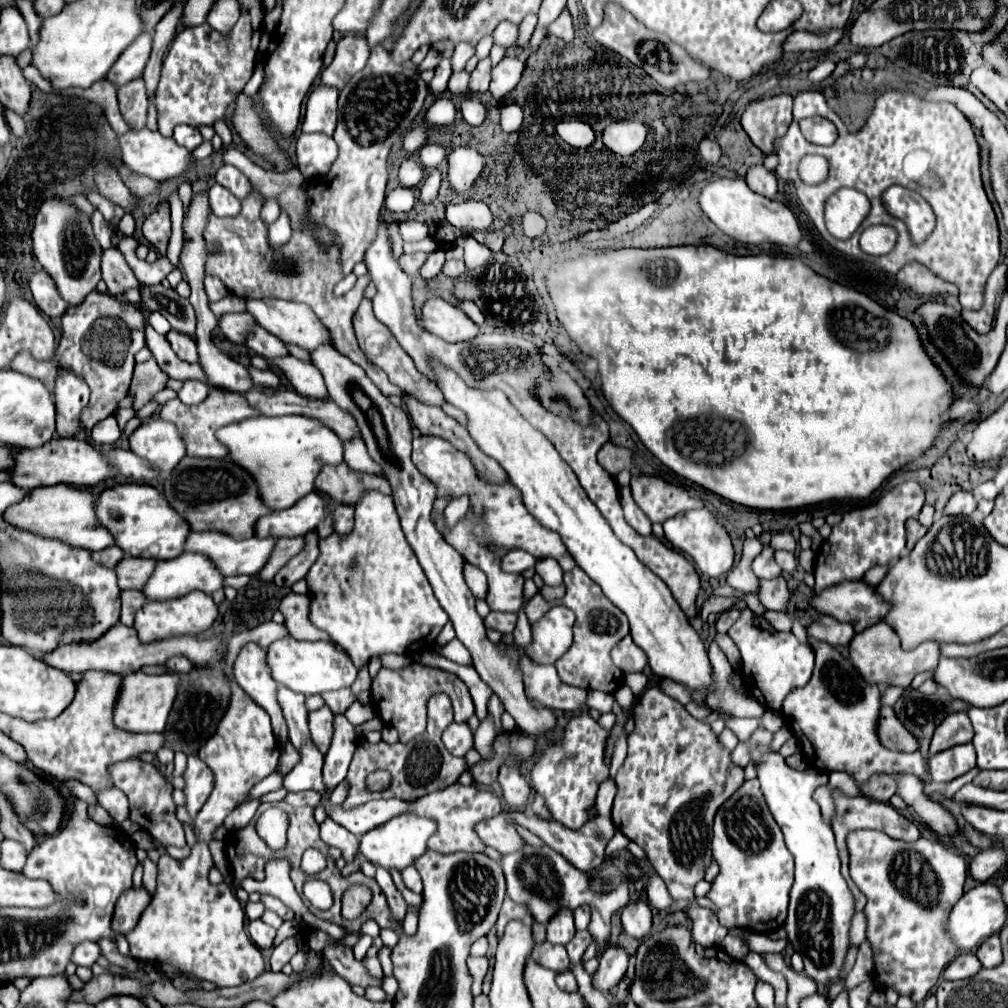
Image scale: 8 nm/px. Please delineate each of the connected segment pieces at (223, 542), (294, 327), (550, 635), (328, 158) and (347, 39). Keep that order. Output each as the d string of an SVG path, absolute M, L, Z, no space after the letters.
M192 531L188 535L188 541L186 541L186 551L192 551L192 553L206 553L218 567L224 575L258 575L264 565L268 563L268 557L272 557L272 549L276 547L276 541L274 537L250 537L250 539L234 539L230 537L228 533L220 533L220 531Z
M244 297L246 311L260 323L264 329L300 345L302 349L314 349L320 343L330 341L330 333L316 319L308 305L278 301L278 299L248 299Z
M555 606L532 625L532 643L526 647L528 657L538 665L556 663L572 645L574 613Z
M324 133L300 135L296 143L296 167L306 179L328 173L332 161L338 155L336 141Z
M344 35L336 47L336 57L332 65L328 65L320 75L322 85L342 89L344 81L348 81L352 73L364 69L364 65L368 63L368 53L370 51L364 35Z

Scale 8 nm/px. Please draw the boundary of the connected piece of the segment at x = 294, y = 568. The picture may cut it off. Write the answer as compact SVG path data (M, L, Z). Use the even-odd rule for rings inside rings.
M312 531L312 533L308 533L308 543L304 547L304 553L298 553L296 557L292 557L292 561L288 561L276 573L274 583L278 587L292 587L296 581L306 577L308 569L314 565L316 559L318 559L318 535L316 535L316 531Z

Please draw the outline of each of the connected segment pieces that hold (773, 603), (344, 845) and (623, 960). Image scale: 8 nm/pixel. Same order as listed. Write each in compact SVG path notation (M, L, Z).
M784 577L772 579L772 581L760 581L760 593L758 593L762 605L772 611L788 611L790 591L786 587Z
M330 817L324 819L324 823L320 825L320 837L330 845L330 847L338 847L342 849L342 855L348 863L352 863L354 853L358 849L358 837L352 835L348 829L344 829L342 825L338 825L336 821L332 821Z
M610 945L600 957L600 967L594 975L594 985L602 991L610 991L618 985L628 969L628 953L620 945Z

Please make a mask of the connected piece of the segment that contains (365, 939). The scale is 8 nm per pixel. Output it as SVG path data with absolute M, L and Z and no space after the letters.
M363 935L358 942L356 943L356 946L353 948L353 953L358 961L362 961L368 951L368 949L372 945L373 939L368 935Z

